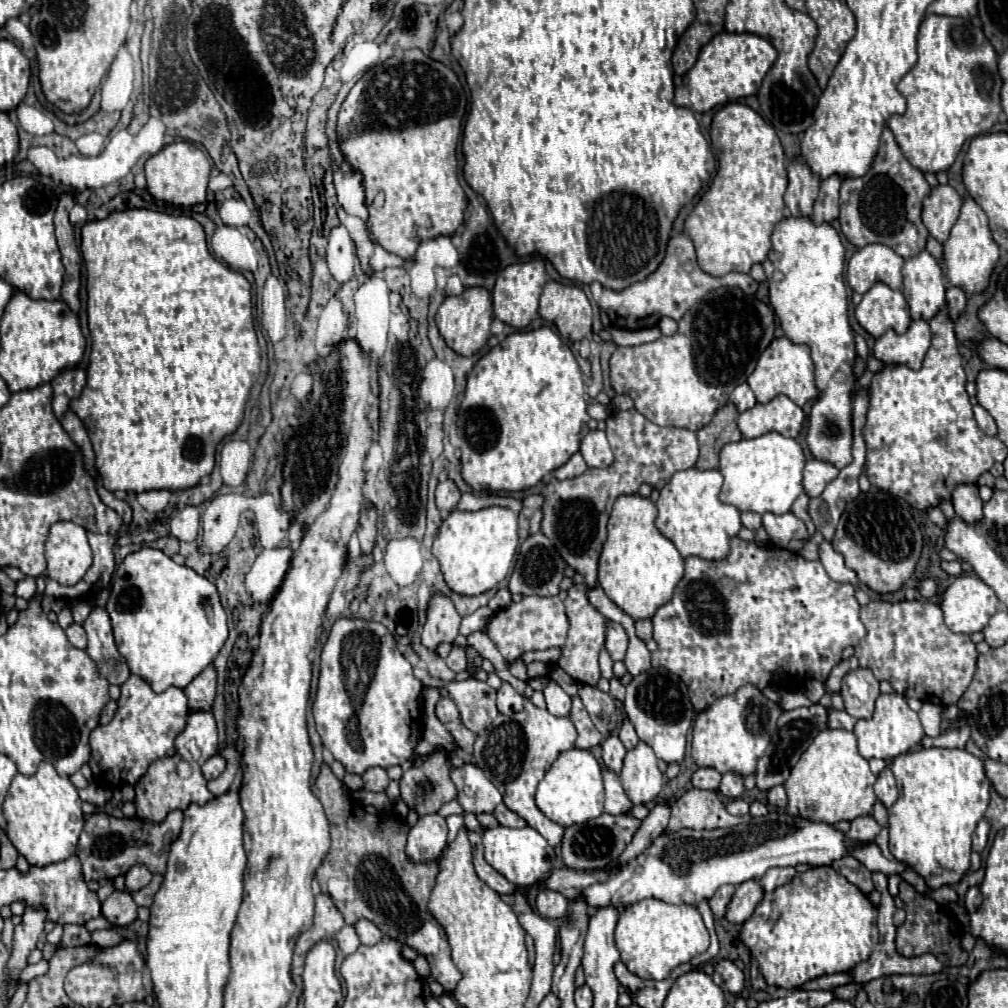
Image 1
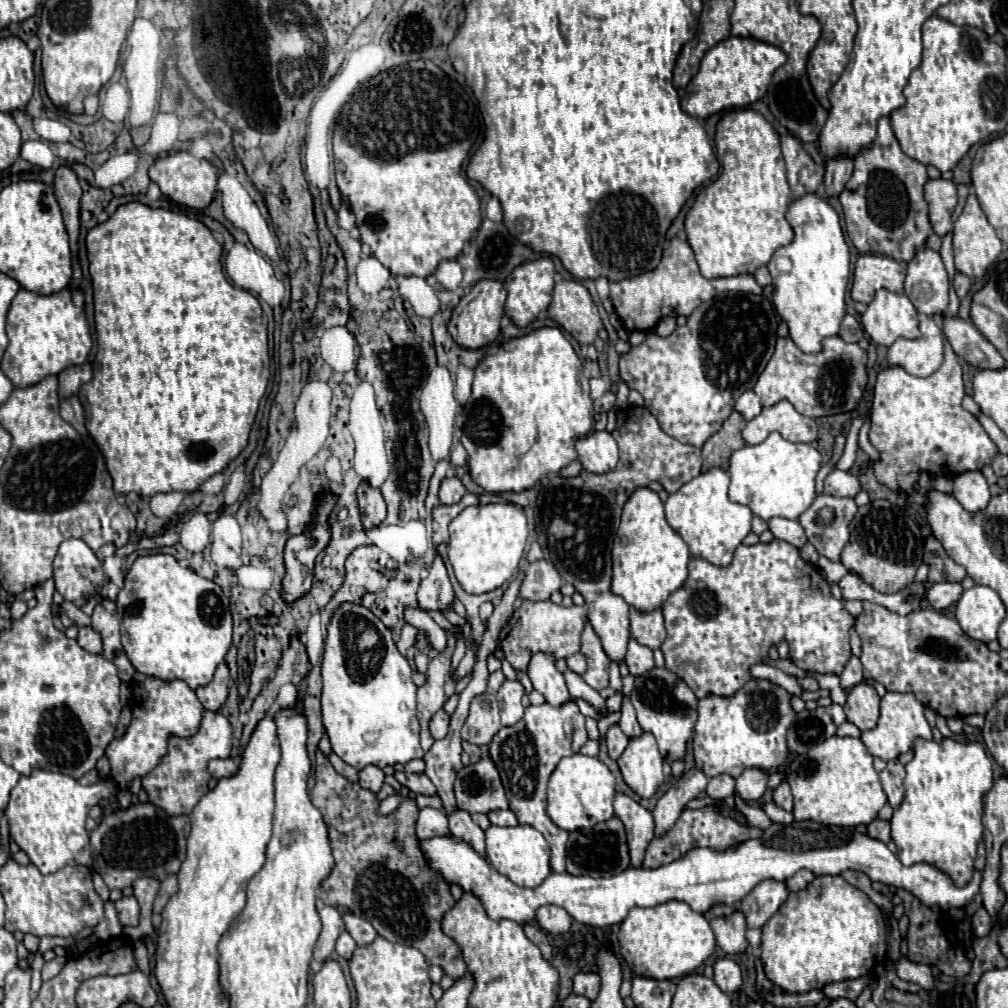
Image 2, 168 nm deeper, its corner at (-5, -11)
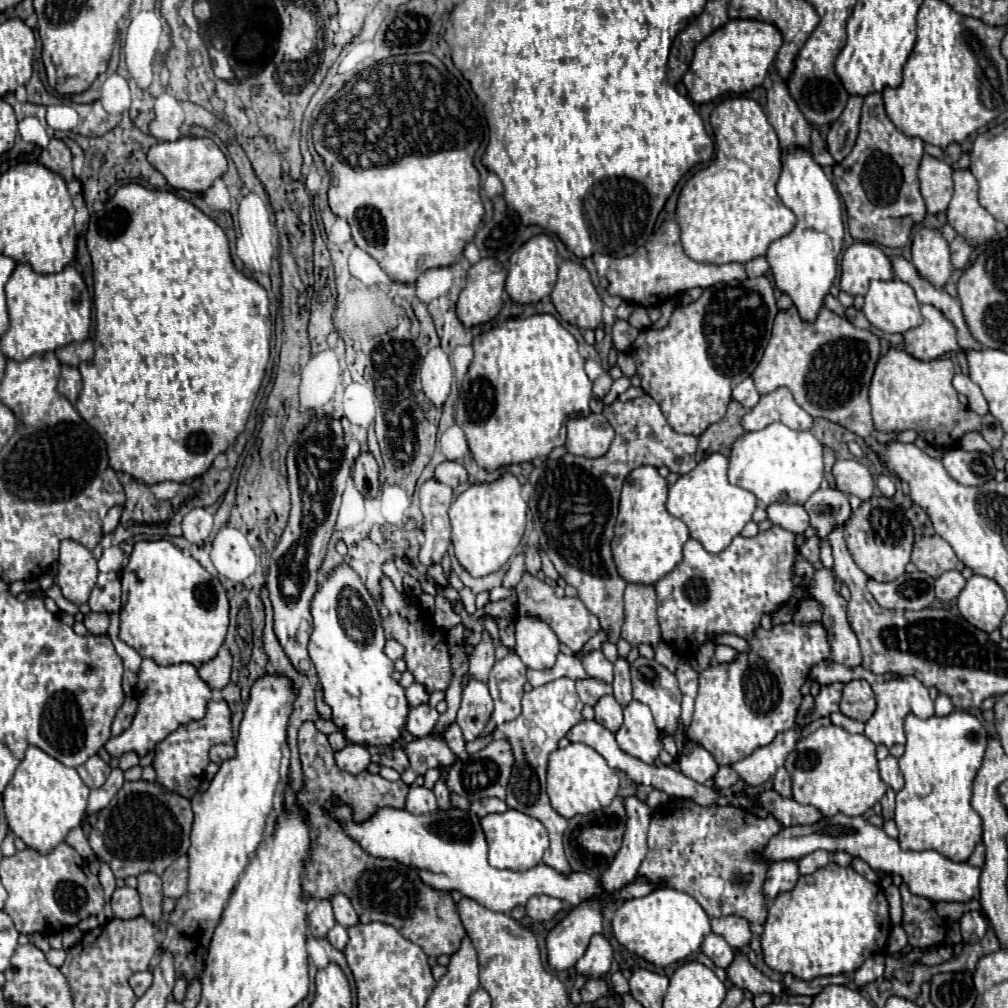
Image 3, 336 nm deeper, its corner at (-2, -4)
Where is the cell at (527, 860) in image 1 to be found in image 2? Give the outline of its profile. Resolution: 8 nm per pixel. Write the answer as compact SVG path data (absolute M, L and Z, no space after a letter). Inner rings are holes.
M490 826L486 830L486 854L488 854L490 864L502 876L510 878L514 884L524 886L524 888L536 888L548 878L548 874L552 874L550 848L544 836L532 826L514 826L514 828Z

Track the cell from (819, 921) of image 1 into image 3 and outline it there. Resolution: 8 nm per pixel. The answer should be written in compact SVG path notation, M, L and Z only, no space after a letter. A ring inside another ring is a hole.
M829 863L813 875L799 877L797 885L791 891L777 895L777 899L769 907L769 917L761 935L761 947L765 963L771 969L779 973L791 973L793 977L803 981L811 981L823 975L843 975L857 971L869 955L881 953L885 949L889 931L889 903L883 889L877 883L867 881L853 867Z

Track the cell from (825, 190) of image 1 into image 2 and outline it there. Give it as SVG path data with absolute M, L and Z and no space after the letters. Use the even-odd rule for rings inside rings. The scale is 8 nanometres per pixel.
M836 158L826 164L826 176L824 176L824 196L826 198L838 196L844 190L848 178L852 176L852 166L854 162L848 158Z

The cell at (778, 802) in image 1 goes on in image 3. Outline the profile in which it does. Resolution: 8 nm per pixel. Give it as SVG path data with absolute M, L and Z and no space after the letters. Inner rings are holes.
M779 767L775 777L773 777L773 789L781 795L781 797L791 797L791 777L785 771L785 767Z

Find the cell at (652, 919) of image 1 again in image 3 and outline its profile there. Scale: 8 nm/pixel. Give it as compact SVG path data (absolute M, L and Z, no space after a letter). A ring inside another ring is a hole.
M659 887L645 897L623 901L613 917L613 933L617 941L631 953L637 953L657 967L667 967L699 951L703 937L711 933L711 919L689 893Z

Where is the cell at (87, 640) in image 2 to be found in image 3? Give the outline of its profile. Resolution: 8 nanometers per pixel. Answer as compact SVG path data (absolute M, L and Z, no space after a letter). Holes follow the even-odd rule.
M89 613L85 615L85 627L93 633L93 635L105 635L107 627L109 627L109 613Z

